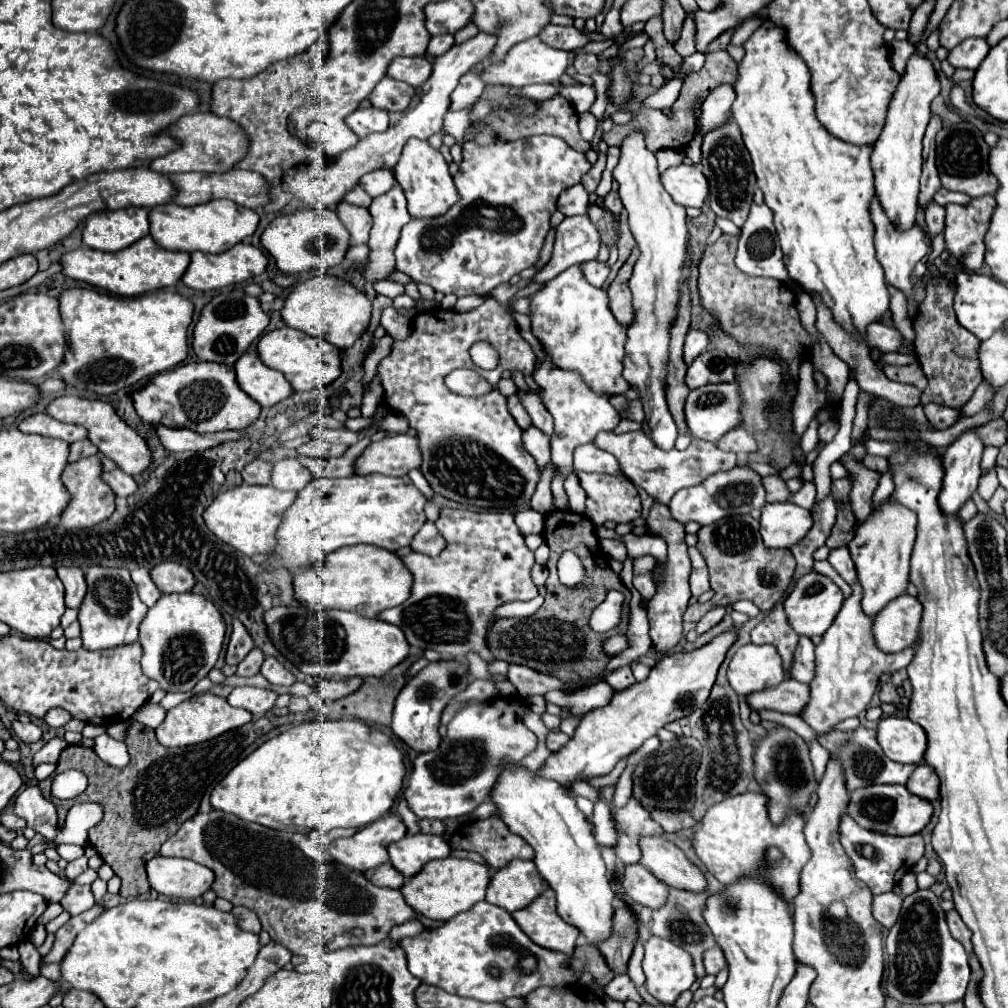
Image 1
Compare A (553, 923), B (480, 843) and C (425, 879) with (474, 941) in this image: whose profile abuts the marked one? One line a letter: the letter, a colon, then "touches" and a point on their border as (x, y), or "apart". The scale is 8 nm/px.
A: touches (535, 942)
B: apart
C: touches (465, 911)

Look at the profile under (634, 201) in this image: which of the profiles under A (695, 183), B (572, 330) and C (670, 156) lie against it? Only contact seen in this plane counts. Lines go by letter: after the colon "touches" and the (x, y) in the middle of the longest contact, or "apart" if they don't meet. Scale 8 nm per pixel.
A: touches (668, 192)
B: touches (623, 359)
C: touches (656, 163)

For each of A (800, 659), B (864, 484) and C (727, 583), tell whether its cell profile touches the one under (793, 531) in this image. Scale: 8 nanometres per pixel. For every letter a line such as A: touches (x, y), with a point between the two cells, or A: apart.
A: apart
B: apart
C: touches (765, 543)

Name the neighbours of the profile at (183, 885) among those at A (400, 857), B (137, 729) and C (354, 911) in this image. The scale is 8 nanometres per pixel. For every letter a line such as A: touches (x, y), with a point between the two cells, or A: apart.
A: apart
B: touches (147, 877)
C: touches (197, 862)

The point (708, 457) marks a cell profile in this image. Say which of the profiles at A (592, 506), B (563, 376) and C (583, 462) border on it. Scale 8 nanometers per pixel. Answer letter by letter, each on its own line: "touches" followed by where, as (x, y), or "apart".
A: touches (628, 478)
B: touches (600, 432)
C: touches (608, 452)

